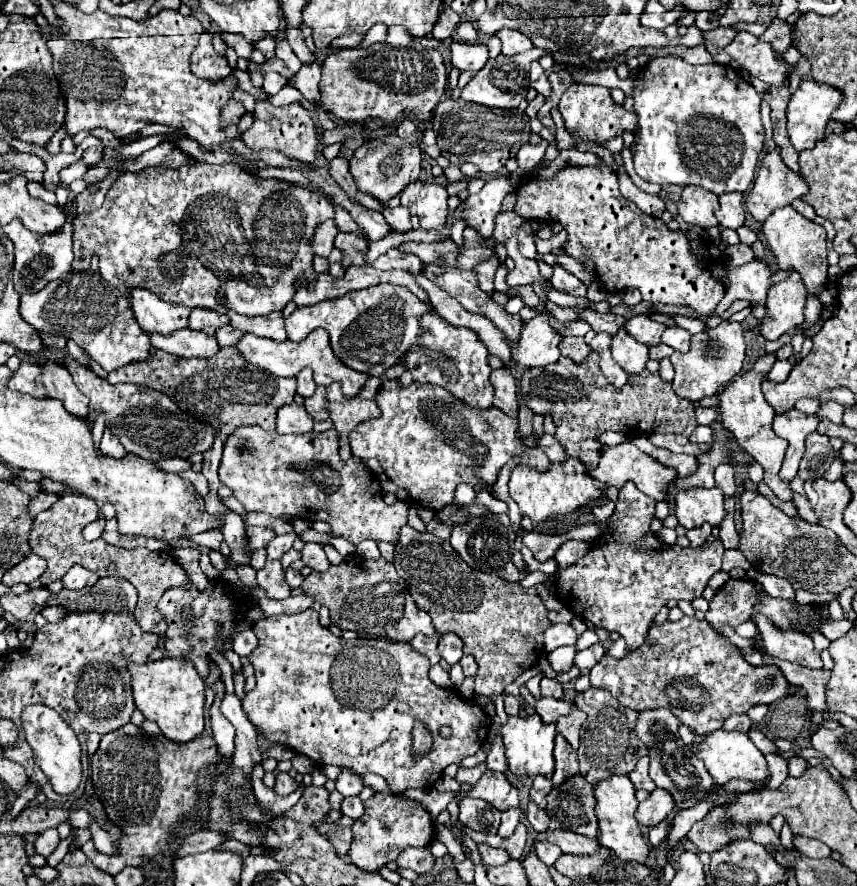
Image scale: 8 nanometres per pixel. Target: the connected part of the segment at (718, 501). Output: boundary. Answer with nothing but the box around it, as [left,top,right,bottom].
[668,484,726,530]

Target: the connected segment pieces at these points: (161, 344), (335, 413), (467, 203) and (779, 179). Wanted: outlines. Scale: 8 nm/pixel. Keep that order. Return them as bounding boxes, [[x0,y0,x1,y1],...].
[[148,328,220,358],[326,384,380,460],[462,176,514,238],[746,148,806,222]]

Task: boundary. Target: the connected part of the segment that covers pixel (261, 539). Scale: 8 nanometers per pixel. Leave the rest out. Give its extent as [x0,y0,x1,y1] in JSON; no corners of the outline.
[246,524,276,552]

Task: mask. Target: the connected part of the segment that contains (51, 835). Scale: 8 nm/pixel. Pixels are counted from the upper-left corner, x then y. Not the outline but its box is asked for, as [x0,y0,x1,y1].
[34,828,60,856]

